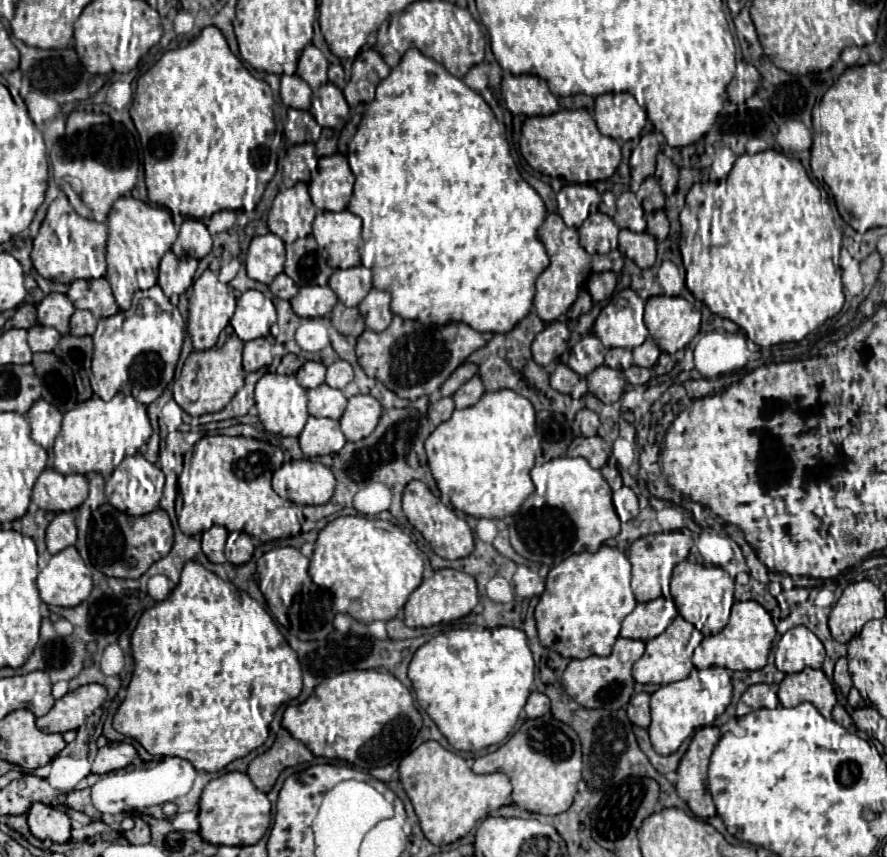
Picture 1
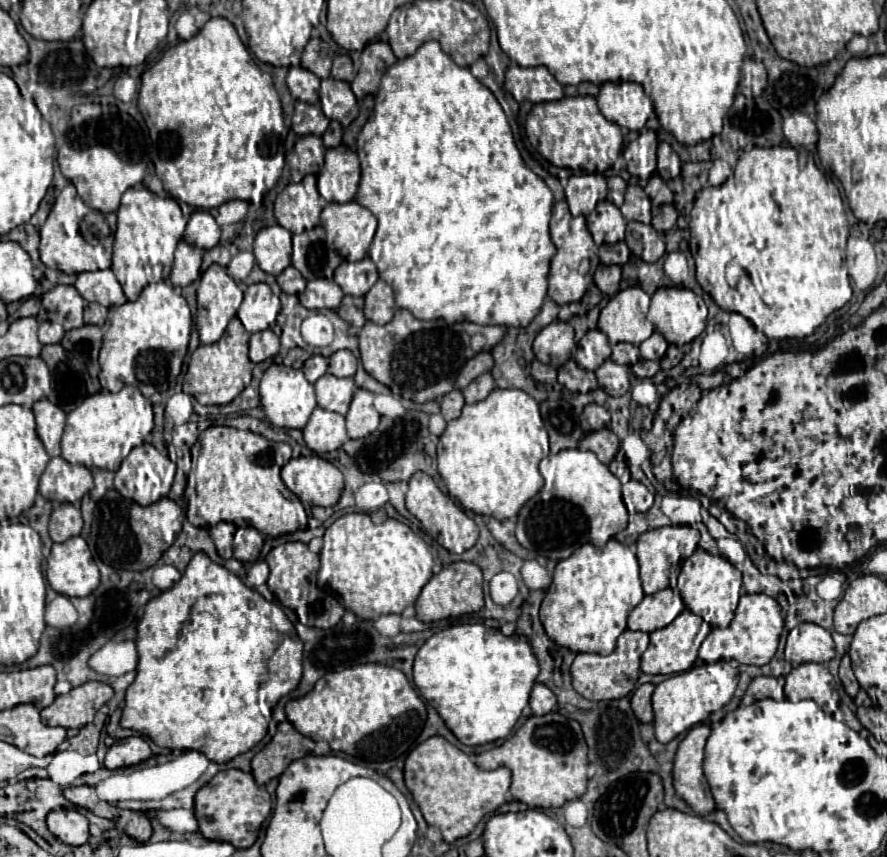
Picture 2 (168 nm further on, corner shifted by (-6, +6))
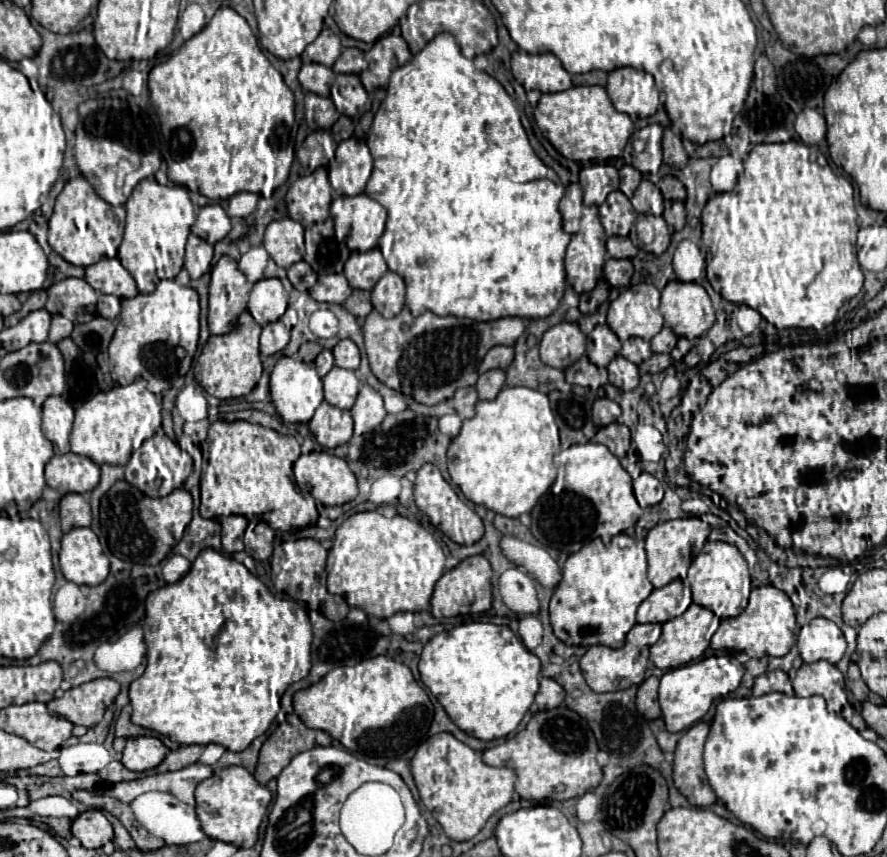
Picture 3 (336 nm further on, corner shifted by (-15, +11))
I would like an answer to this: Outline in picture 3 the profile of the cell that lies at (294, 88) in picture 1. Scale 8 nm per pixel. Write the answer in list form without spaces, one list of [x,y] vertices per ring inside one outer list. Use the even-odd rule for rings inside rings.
[[[307,63],[299,71],[301,87],[305,91],[317,93],[321,97],[329,97],[329,89],[331,89],[333,81],[335,81],[333,69],[325,67],[325,65],[319,65],[319,63]]]

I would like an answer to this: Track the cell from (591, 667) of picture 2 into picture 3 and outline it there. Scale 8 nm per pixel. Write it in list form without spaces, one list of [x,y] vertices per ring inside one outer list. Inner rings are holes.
[[[637,623],[629,631],[627,641],[621,649],[611,649],[611,647],[603,647],[603,645],[589,647],[587,653],[581,657],[581,671],[585,675],[587,685],[599,693],[619,691],[619,689],[627,689],[631,685],[639,685],[645,679],[645,671],[647,671],[647,663],[649,663],[649,647],[659,639],[659,635],[661,635],[661,625],[655,625],[655,623],[639,625]]]

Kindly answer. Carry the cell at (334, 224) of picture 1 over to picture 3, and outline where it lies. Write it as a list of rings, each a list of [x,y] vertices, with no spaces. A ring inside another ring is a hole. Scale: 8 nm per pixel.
[[[365,193],[355,197],[337,197],[331,203],[335,237],[343,239],[351,251],[375,249],[385,229],[387,211]]]

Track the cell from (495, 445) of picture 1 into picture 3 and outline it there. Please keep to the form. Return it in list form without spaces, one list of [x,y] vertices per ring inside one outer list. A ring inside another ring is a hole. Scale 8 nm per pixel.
[[[503,387],[495,399],[479,401],[475,409],[477,415],[463,421],[461,433],[449,445],[447,467],[451,481],[469,501],[485,505],[499,515],[519,517],[523,513],[529,513],[557,477],[553,455],[557,451],[560,437],[547,395],[529,387]]]

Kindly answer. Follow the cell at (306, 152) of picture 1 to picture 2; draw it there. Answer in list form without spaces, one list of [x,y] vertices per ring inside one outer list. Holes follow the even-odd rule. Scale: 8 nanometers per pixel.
[[[300,137],[286,156],[293,182],[300,182],[308,174],[317,174],[324,164],[324,154],[325,147],[321,137]]]

